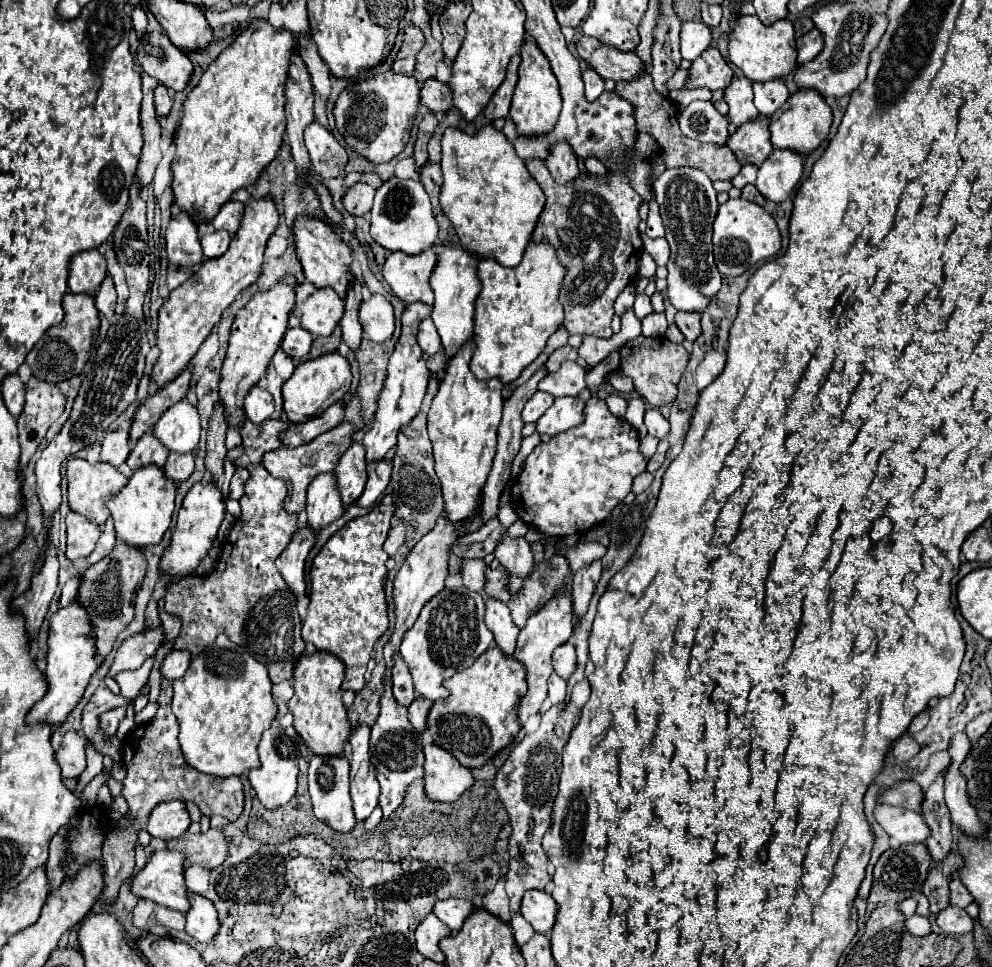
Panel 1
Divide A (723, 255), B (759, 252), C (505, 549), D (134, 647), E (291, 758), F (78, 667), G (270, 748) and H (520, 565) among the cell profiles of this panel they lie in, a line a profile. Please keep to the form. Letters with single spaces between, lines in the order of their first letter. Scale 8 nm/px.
A B
C H
D
E G
F

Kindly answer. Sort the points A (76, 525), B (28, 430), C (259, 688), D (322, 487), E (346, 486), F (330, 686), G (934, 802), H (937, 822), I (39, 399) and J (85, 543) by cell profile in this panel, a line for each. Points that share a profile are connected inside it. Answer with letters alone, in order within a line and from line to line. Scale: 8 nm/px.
A J
B I
C
D
E
F
G H

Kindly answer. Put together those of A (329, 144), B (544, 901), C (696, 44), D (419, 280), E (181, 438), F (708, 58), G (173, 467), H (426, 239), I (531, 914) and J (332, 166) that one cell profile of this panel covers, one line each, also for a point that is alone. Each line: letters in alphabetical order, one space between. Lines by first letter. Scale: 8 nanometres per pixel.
A J
B I
C
D
E
F
G
H

